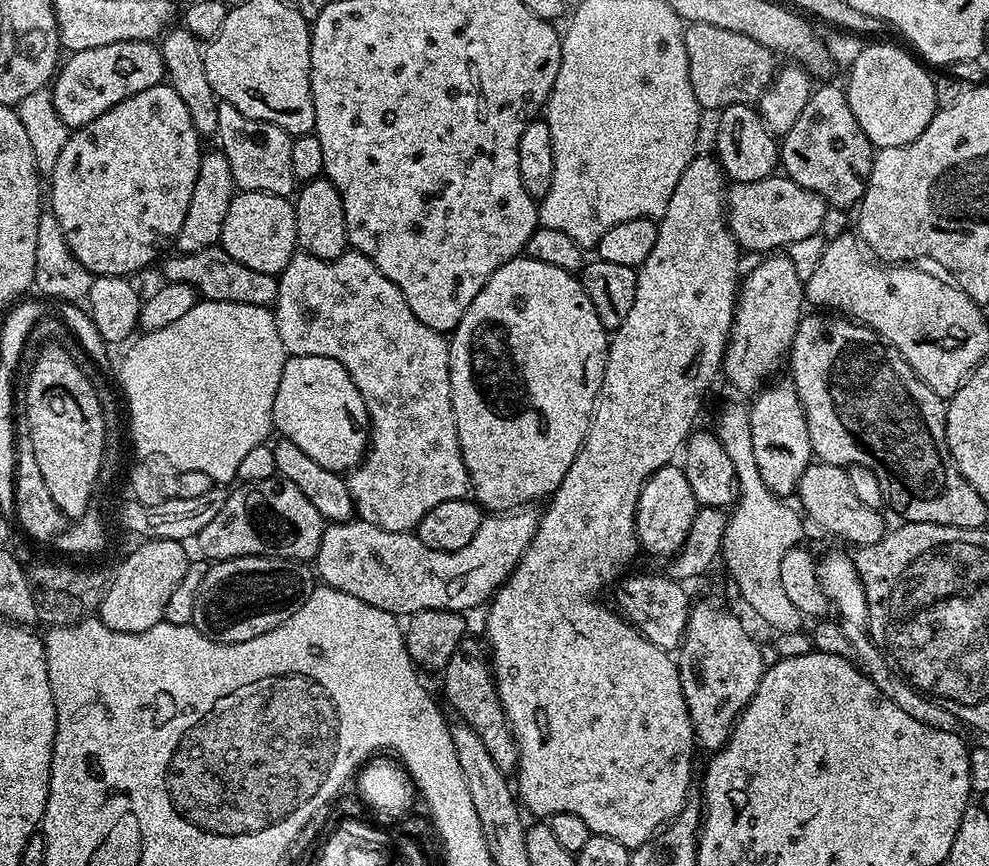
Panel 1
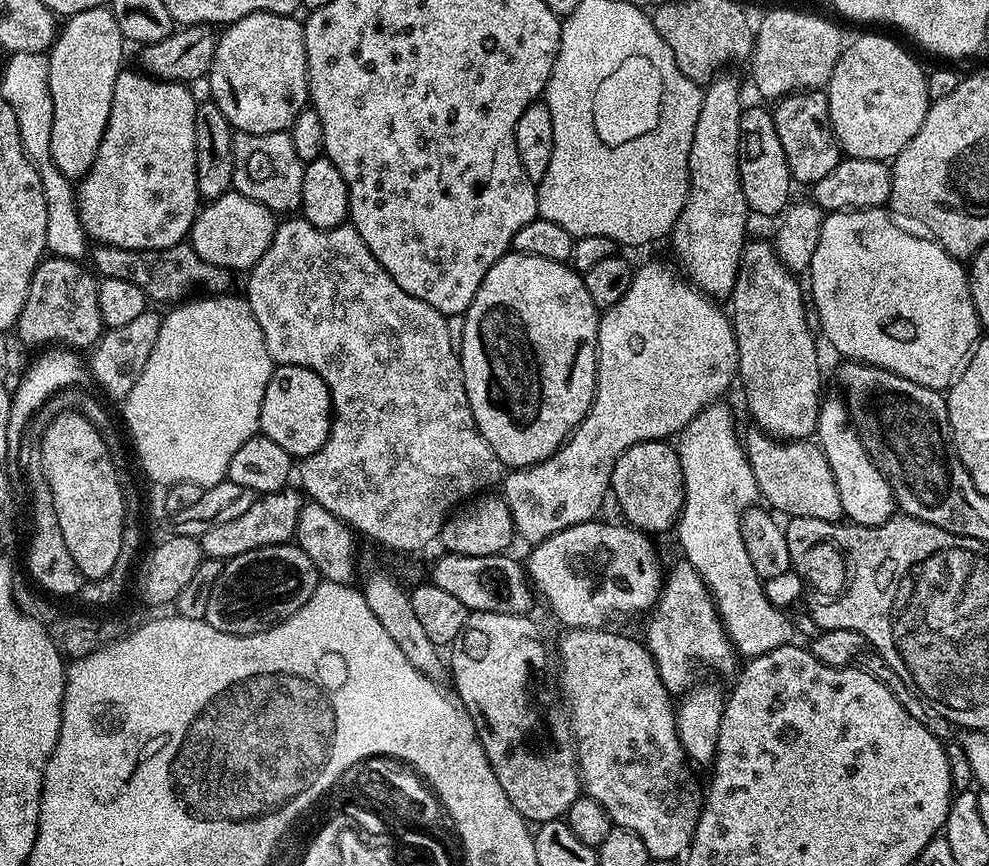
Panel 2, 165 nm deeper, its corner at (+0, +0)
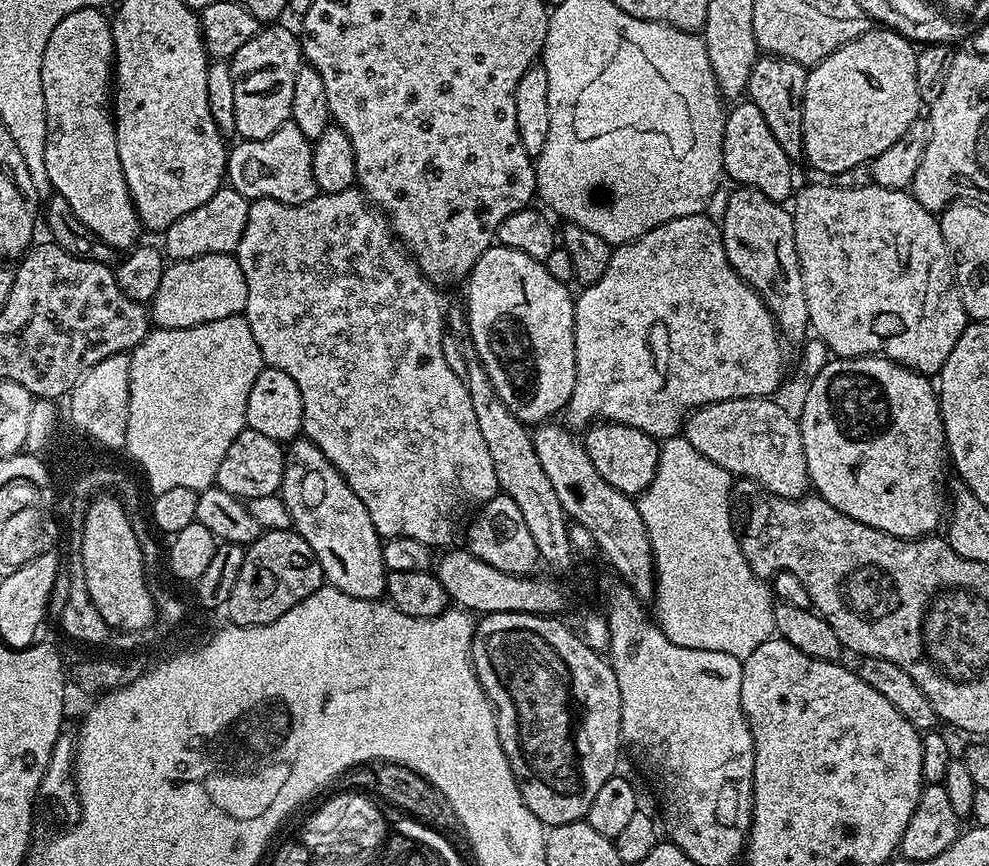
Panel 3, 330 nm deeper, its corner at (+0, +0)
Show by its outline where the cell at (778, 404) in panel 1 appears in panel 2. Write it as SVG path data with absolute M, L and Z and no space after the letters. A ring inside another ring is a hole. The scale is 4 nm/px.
M749 239L740 259L738 278L730 297L730 319L738 342L738 384L744 387L748 412L757 429L777 440L807 440L820 423L820 352L808 325L810 312L806 307L806 292L800 289L797 277L780 261L775 247L764 240Z

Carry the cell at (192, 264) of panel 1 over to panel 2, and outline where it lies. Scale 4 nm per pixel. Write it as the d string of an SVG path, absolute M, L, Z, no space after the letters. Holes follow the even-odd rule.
M181 242L162 250L126 250L109 244L96 244L91 249L90 261L95 275L100 278L126 278L142 290L149 301L172 300L180 302L187 292L195 288L205 288L208 294L224 294L232 284L233 273L226 268L219 268L202 258L193 250L191 243Z

